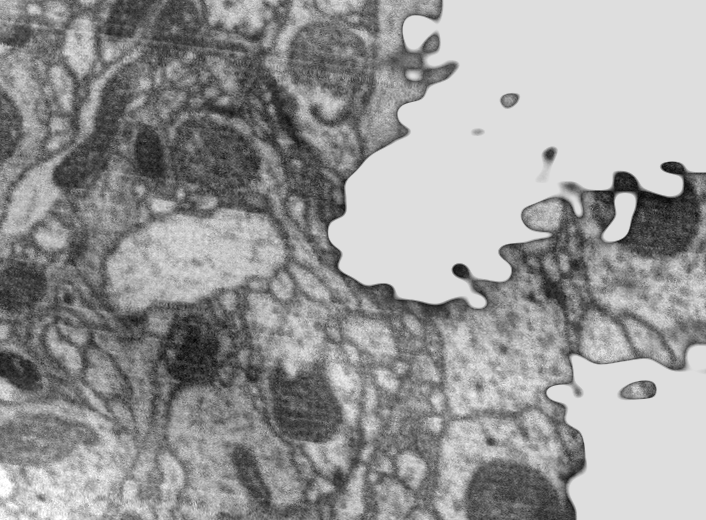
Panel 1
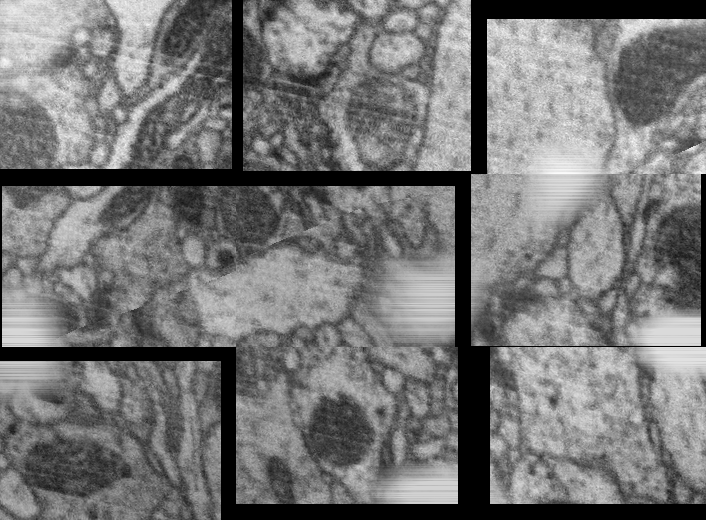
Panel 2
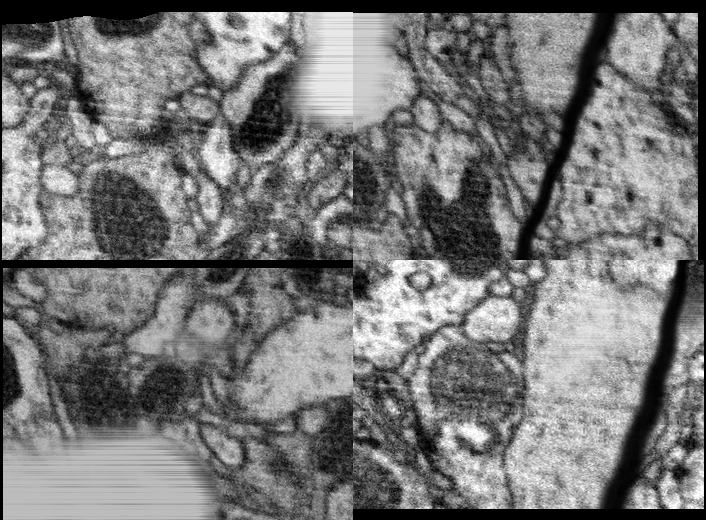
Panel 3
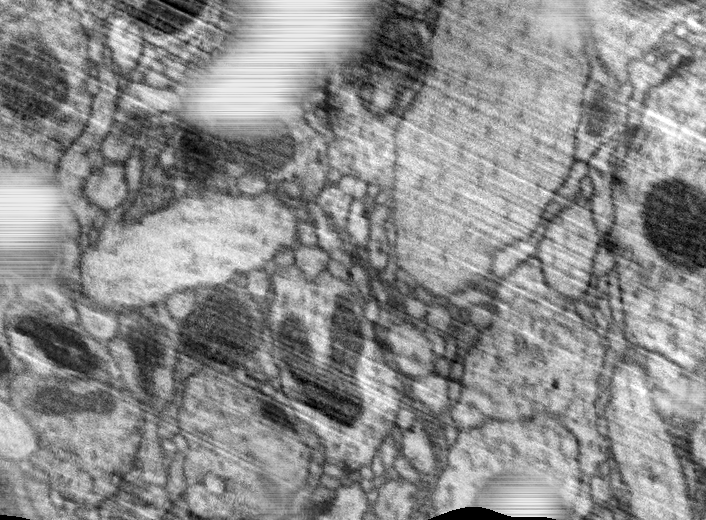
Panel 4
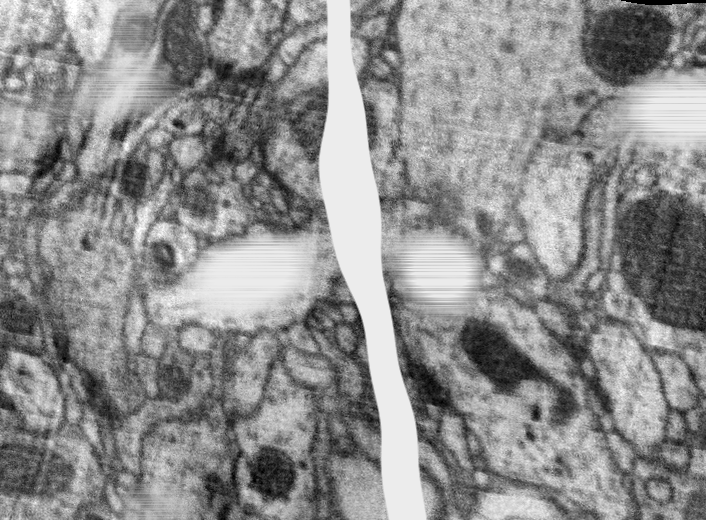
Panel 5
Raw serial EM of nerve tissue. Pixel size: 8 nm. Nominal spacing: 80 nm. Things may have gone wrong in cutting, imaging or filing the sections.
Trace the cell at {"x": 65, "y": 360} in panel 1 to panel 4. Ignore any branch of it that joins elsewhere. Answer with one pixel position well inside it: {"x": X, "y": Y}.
{"x": 102, "y": 325}

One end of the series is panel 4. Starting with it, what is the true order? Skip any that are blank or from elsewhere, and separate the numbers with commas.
4, 3, 1, 2, 5

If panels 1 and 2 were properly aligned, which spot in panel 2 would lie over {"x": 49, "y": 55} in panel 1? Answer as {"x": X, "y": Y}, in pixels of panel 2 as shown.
{"x": 95, "y": 79}

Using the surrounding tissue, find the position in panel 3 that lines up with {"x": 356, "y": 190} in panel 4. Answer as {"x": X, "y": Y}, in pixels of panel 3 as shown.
{"x": 460, "y": 30}

